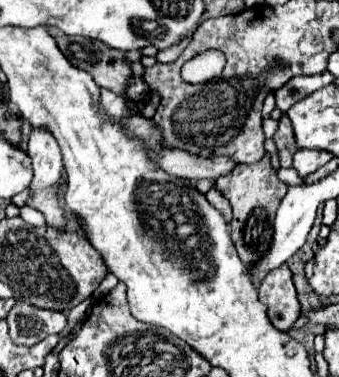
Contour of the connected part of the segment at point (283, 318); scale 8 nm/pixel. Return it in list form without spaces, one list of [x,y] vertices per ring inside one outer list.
[[[287,264],[271,270],[259,286],[259,300],[267,306],[267,316],[275,328],[287,332],[299,318],[299,302]]]

